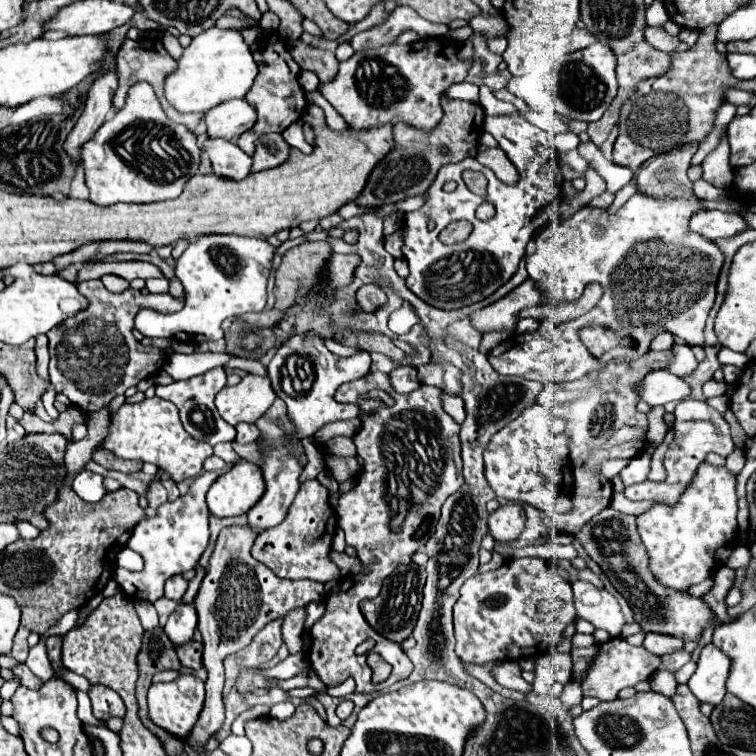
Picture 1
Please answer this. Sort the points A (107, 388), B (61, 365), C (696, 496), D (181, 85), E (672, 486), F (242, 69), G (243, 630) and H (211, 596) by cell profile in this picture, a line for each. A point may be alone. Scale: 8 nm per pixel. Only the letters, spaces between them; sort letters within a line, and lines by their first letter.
A B
C
D F
E
G H

